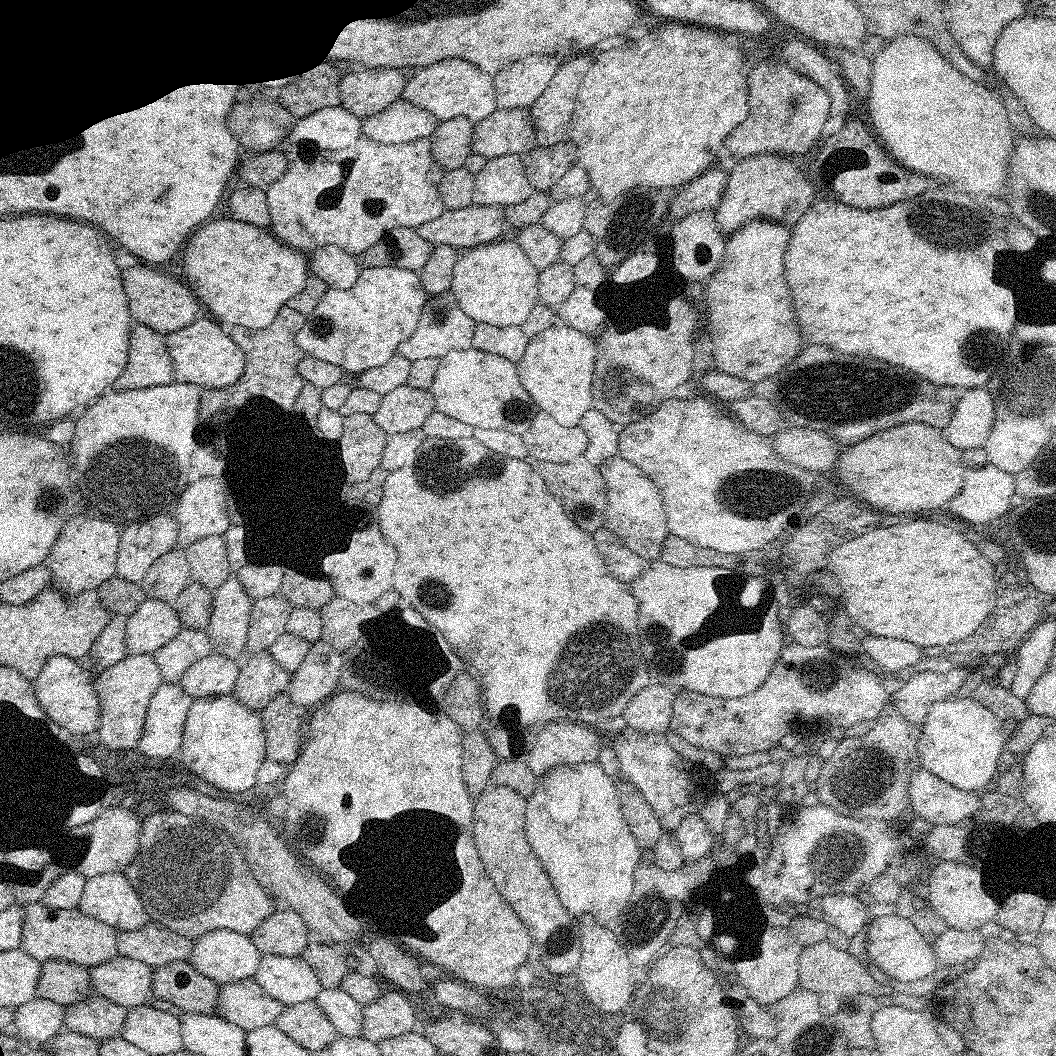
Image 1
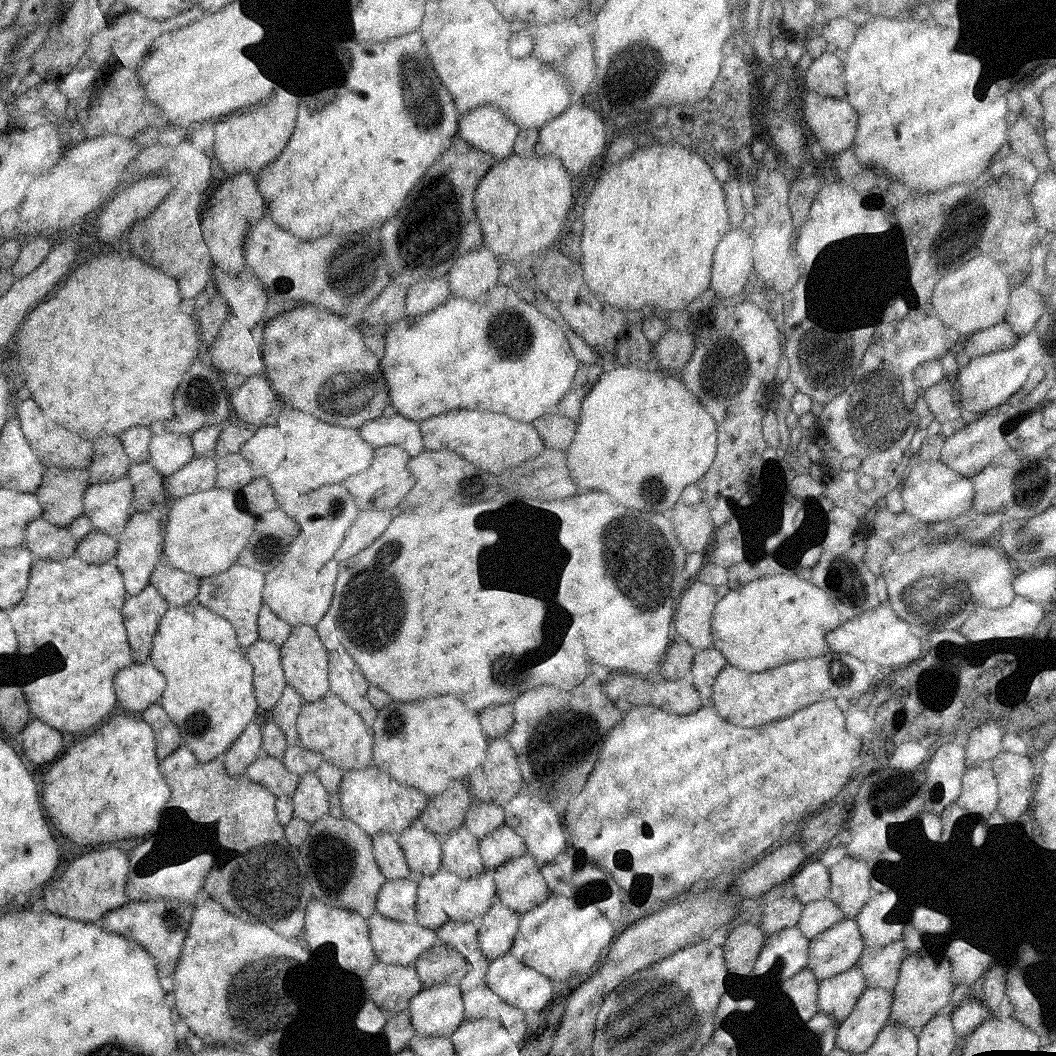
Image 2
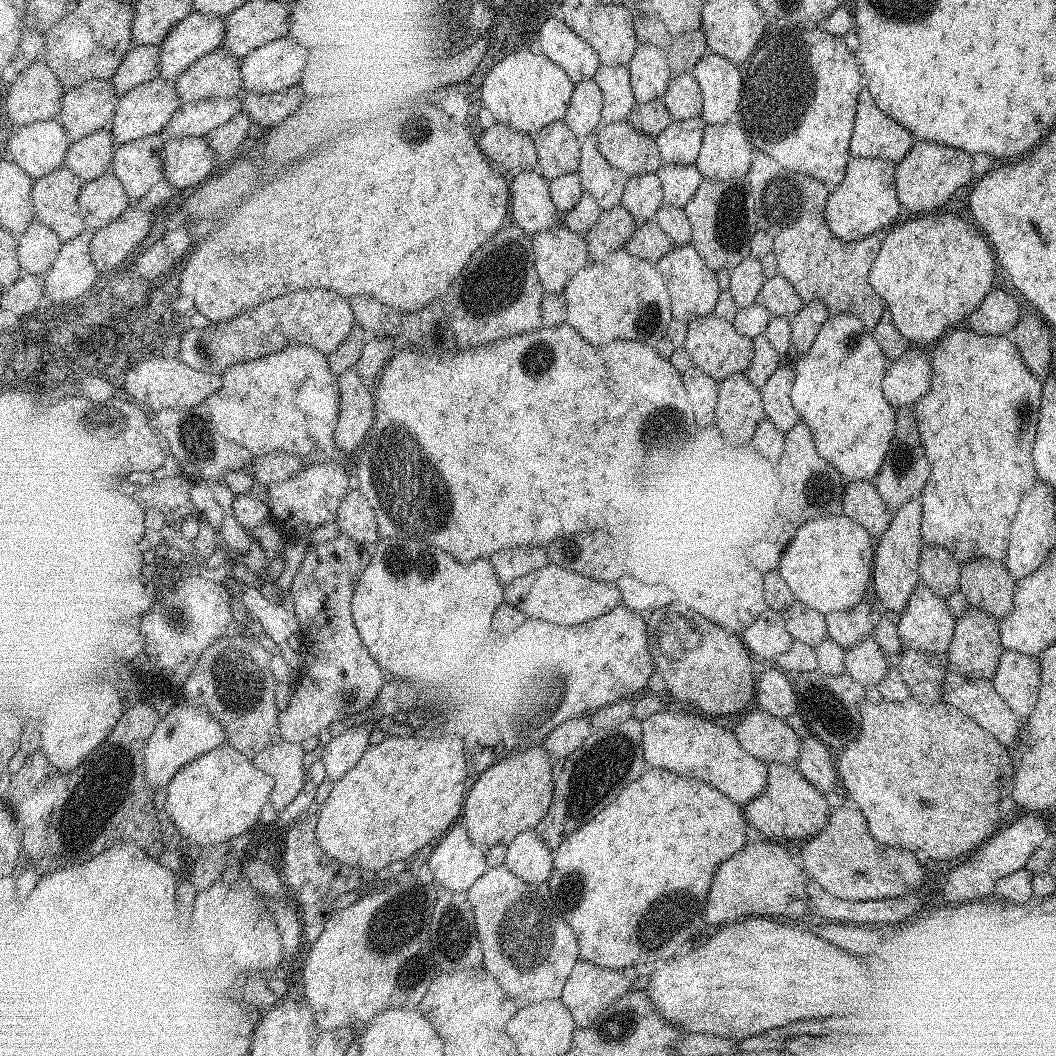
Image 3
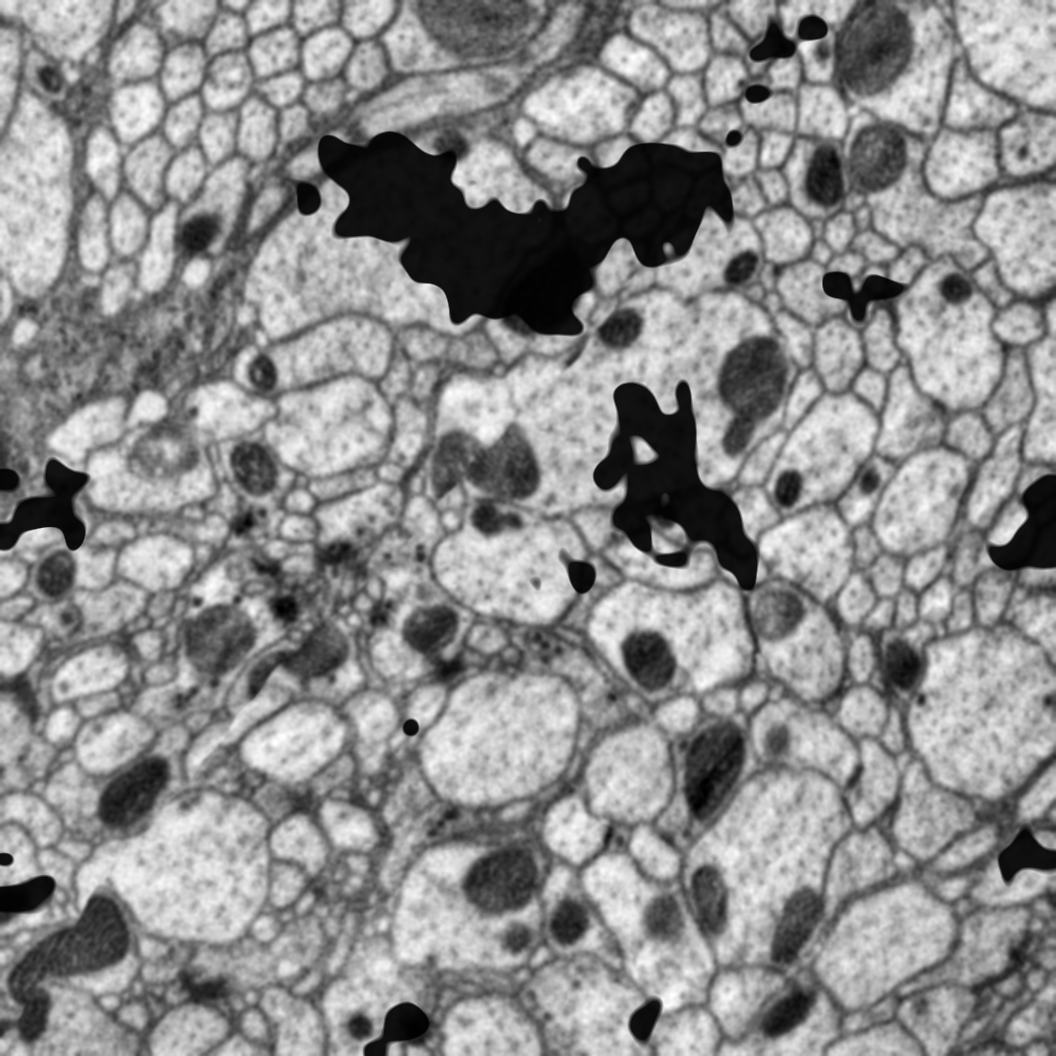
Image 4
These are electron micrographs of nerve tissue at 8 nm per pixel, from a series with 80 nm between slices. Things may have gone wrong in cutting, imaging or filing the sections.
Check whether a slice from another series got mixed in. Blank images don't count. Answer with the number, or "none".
none

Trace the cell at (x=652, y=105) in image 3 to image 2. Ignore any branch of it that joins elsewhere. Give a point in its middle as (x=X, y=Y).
(x=440, y=965)

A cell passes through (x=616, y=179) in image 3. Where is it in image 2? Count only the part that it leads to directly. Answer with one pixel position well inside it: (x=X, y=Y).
(x=461, y=854)

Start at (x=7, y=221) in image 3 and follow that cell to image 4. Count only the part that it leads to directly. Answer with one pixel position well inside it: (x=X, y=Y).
(x=105, y=162)

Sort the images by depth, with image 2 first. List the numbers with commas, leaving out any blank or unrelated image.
2, 4, 1, 3

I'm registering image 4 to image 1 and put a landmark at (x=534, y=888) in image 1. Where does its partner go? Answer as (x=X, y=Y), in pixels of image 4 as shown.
(x=313, y=363)

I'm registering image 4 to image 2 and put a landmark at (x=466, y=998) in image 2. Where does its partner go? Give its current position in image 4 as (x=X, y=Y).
(x=699, y=97)

